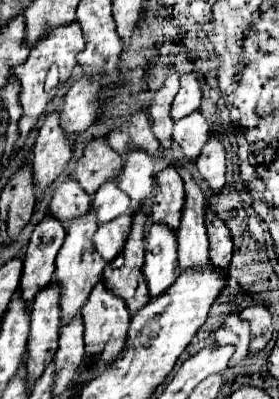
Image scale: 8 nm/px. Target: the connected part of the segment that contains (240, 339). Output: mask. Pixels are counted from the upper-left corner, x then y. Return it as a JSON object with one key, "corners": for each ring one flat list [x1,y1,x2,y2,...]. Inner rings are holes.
{"corners":[[230,313,226,317,226,321,222,323,222,327,216,331,216,343,218,345,226,345,226,343,236,345,236,353,232,355,230,365,240,363,248,355,248,347,250,347,248,323,244,319,240,319,238,313]]}

